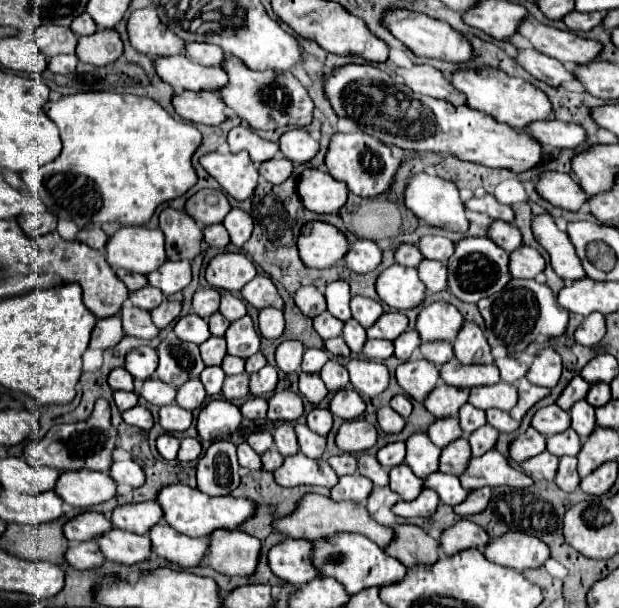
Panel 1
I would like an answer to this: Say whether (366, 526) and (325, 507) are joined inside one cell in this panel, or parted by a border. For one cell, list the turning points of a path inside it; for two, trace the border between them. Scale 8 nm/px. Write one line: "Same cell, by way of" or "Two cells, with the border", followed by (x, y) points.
Same cell, by way of (346, 519)

